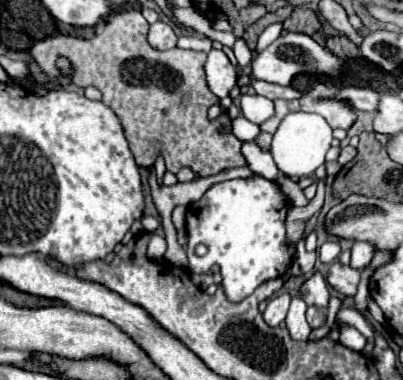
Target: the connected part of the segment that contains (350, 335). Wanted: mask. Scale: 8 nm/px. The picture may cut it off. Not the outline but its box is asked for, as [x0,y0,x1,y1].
[338,324,366,352]

